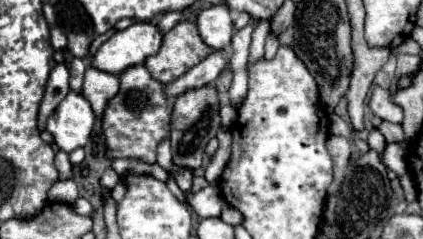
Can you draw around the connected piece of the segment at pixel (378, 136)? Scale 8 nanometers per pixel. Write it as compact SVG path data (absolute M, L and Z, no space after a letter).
M372 129L372 131L370 131L370 135L368 135L368 145L370 145L372 149L376 149L378 153L384 151L386 141L384 141L384 137L382 137L382 133L380 133L378 129Z

